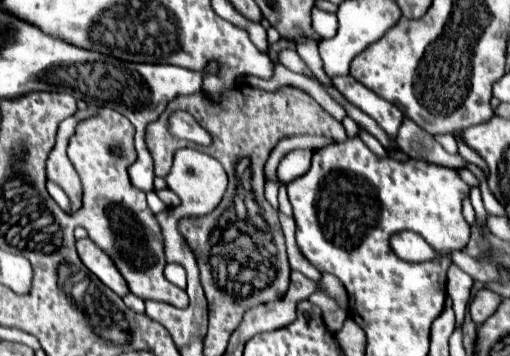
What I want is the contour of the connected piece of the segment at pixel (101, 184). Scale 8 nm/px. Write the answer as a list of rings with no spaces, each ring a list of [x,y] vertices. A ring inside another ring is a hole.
[[[108,106],[98,108],[96,116],[78,122],[78,130],[74,130],[74,136],[68,142],[68,158],[82,180],[82,208],[76,222],[88,230],[92,242],[112,256],[132,294],[144,300],[158,300],[176,308],[186,308],[188,294],[170,284],[163,274],[167,262],[162,254],[160,228],[156,228],[156,220],[146,206],[144,192],[138,188],[134,190],[126,172],[136,160],[132,136],[132,124]]]

